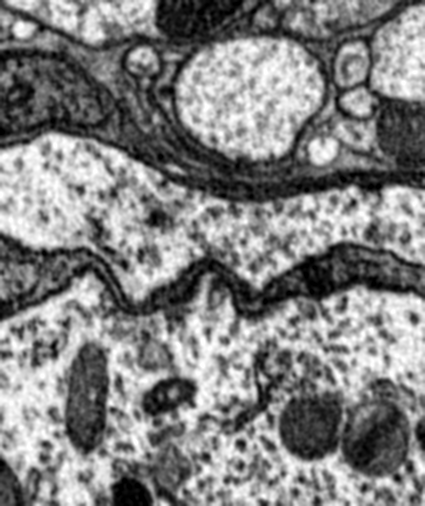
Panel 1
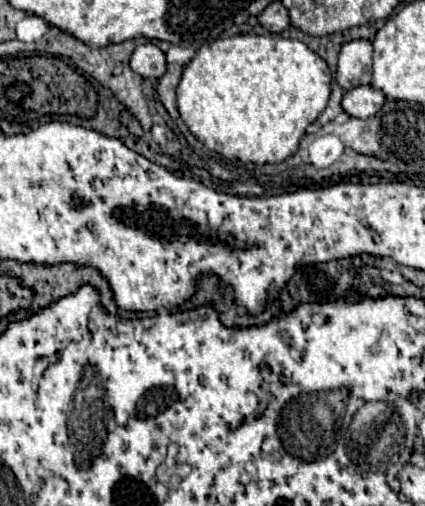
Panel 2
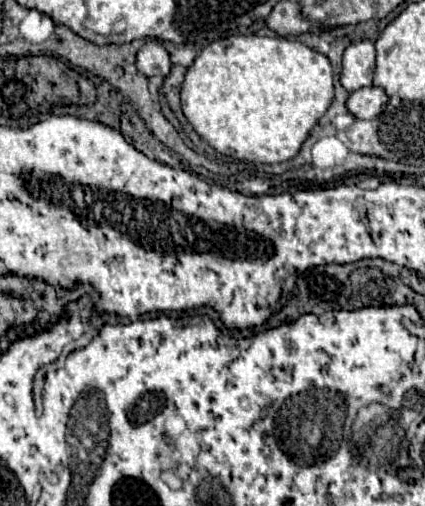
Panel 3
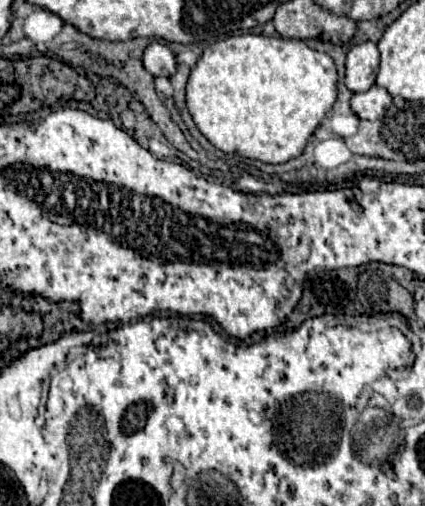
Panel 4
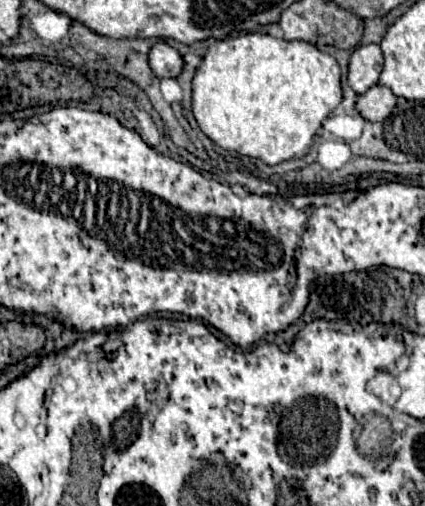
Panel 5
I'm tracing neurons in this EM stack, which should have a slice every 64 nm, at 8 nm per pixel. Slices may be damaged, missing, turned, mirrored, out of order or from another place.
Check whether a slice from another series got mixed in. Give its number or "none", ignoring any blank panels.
none

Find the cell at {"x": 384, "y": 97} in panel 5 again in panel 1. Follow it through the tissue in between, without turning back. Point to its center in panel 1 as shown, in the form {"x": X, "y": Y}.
{"x": 359, "y": 103}

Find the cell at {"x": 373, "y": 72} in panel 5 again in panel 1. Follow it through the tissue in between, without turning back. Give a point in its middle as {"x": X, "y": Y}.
{"x": 351, "y": 64}

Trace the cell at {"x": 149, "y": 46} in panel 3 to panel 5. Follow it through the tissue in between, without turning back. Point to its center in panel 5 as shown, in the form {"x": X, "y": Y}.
{"x": 165, "y": 62}

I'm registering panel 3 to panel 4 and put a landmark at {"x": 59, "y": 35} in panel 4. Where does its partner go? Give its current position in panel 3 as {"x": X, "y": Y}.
{"x": 59, "y": 35}

